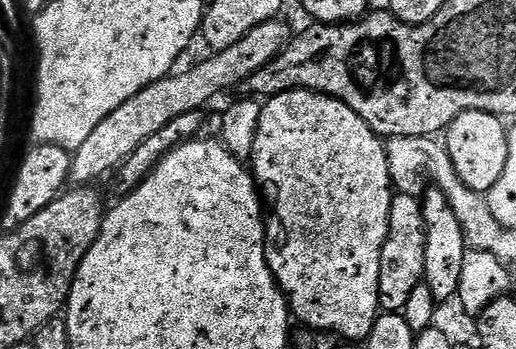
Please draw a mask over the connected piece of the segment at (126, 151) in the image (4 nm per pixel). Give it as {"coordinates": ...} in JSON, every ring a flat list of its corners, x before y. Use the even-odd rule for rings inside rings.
{"coordinates":[[288,21,282,26,259,24,251,28,251,32,243,36,243,40,231,44,231,48,210,53,210,58,205,58,186,70,178,69,165,78,155,80,147,88,143,88,143,92,135,92,135,96,119,104,119,108,115,108,111,116,103,116,103,120,95,124,91,136,87,136,87,140,83,140,83,144,72,151,70,179,77,184,93,184,96,183,96,178,101,178,104,174,112,175,127,160,127,156,131,156,131,152,135,152,135,148,139,148,143,140,147,140,147,136,159,132,159,128,167,128,167,124,175,120,175,116,208,107,208,102,216,94,221,94,232,86,240,87,259,68,263,68,263,64,275,60,290,37,291,26]]}

